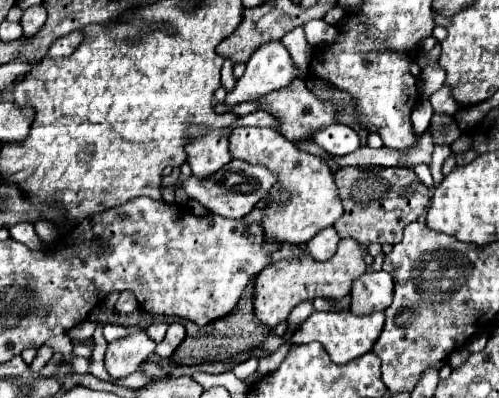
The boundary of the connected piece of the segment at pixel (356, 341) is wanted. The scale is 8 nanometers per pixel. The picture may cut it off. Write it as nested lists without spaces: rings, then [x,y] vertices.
[[[329,310],[329,312],[315,312],[309,316],[309,322],[297,330],[297,334],[291,336],[293,344],[309,344],[309,342],[321,342],[327,354],[331,356],[333,362],[345,364],[365,352],[369,352],[379,338],[381,330],[385,324],[385,314],[383,312],[371,312],[365,316],[355,316],[349,310]]]

